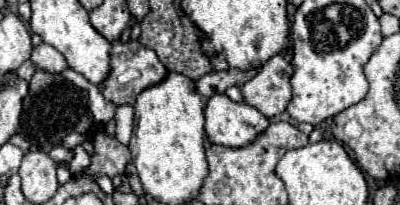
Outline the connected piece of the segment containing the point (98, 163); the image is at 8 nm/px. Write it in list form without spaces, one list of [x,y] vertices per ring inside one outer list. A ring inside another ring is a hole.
[[[105,131],[95,133],[95,155],[91,157],[91,165],[85,169],[85,173],[91,173],[95,177],[107,175],[115,177],[125,171],[125,165],[131,159],[131,153],[127,147],[123,147],[117,139],[109,137]]]

